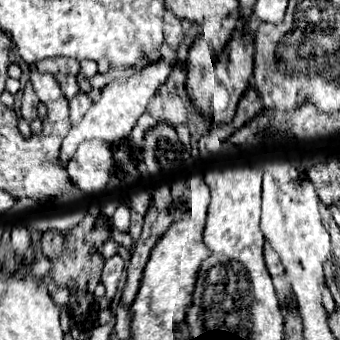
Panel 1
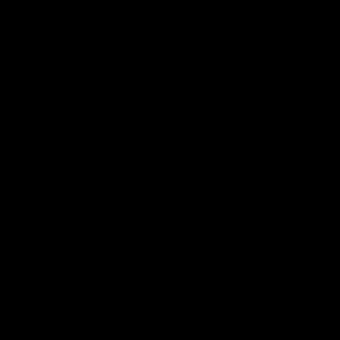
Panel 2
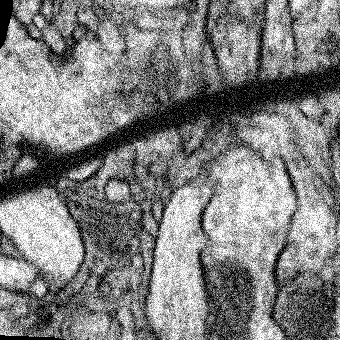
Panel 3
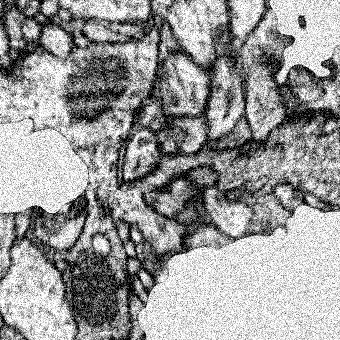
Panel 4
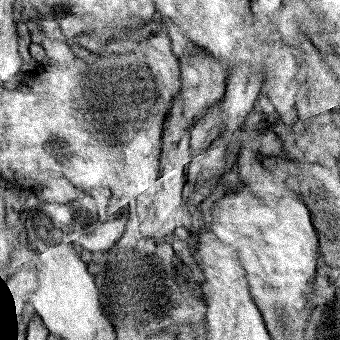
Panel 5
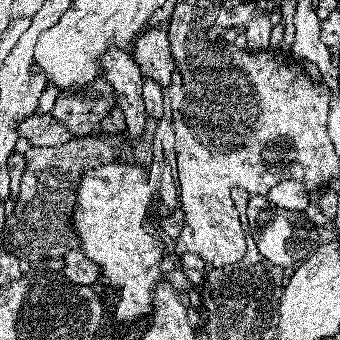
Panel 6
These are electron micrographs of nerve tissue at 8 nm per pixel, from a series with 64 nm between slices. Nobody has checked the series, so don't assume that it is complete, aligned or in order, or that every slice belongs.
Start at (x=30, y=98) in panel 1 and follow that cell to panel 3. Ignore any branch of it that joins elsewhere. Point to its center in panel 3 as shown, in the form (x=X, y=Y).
(x=67, y=20)

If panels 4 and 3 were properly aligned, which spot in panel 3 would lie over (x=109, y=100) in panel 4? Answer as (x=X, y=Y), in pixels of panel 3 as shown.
(x=161, y=93)

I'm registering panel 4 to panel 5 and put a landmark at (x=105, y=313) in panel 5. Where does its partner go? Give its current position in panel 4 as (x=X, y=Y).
(x=69, y=308)

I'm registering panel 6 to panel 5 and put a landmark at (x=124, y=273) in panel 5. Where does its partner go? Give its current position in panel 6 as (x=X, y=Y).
(x=254, y=290)

